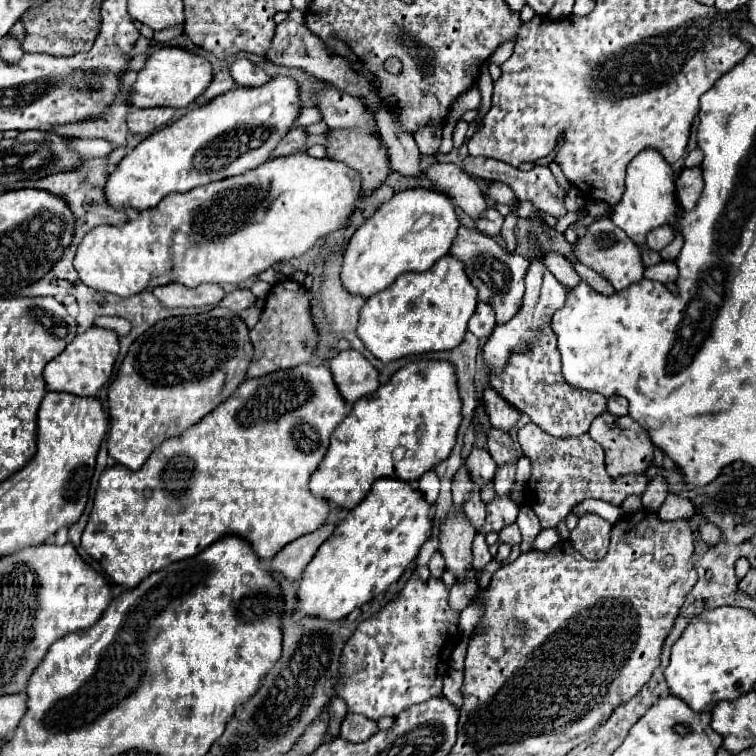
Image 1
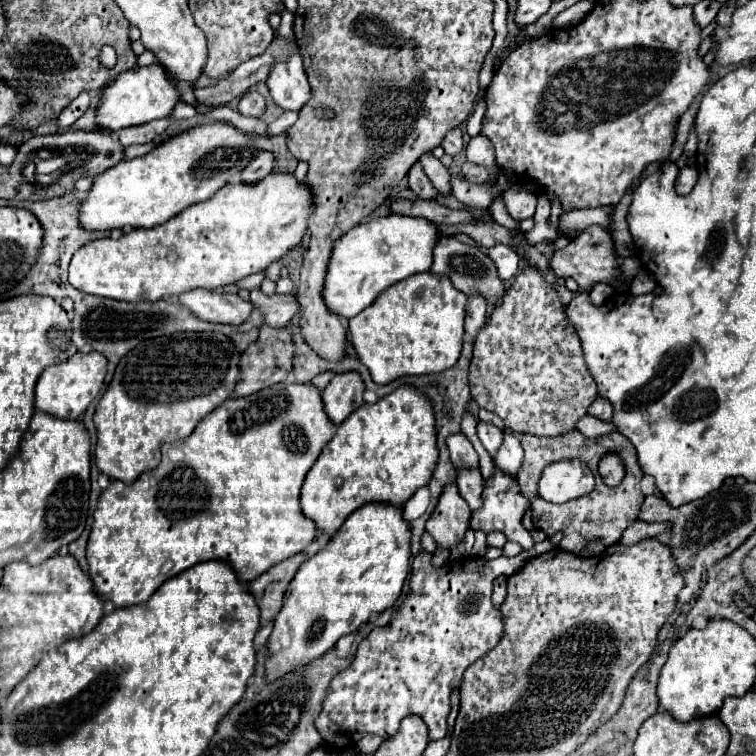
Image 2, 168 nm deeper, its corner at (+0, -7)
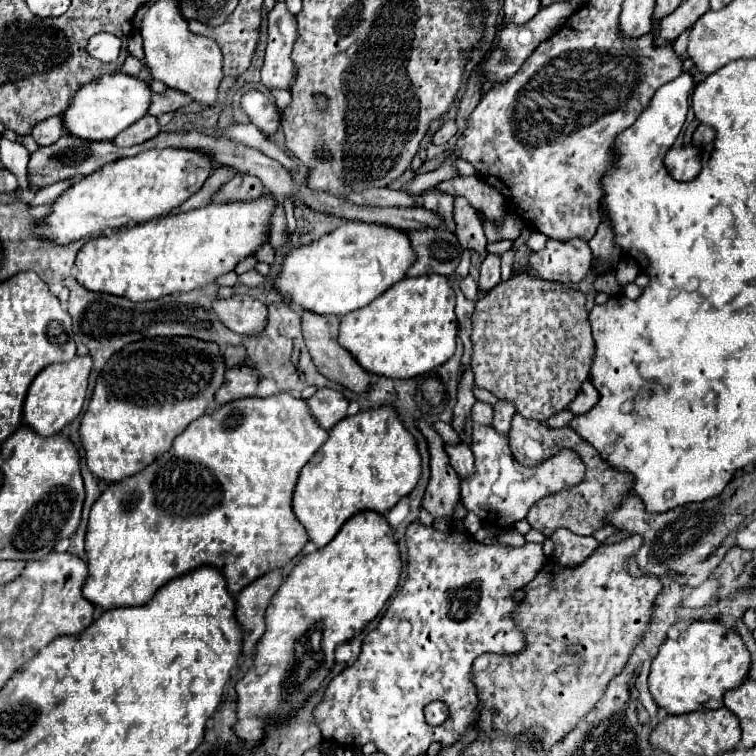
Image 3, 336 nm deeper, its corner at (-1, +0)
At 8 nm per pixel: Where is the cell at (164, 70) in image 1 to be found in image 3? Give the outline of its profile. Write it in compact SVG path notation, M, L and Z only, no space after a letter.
M123 72L103 74L101 78L89 82L89 86L83 86L75 94L73 102L69 104L69 110L63 112L63 120L73 136L85 140L113 140L121 130L125 130L147 114L151 96L153 90L149 82L139 76L129 76Z

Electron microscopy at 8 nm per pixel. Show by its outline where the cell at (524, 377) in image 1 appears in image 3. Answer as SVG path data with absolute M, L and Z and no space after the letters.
M523 270L513 274L509 280L499 282L493 290L475 302L471 324L471 370L475 374L475 386L493 392L503 402L511 402L525 418L533 418L545 424L551 416L569 408L569 404L577 398L581 384L589 378L595 342L587 322L585 294L575 288L537 278L529 270Z

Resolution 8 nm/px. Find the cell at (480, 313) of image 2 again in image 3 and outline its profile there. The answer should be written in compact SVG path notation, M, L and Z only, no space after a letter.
M467 276L467 278L461 282L461 292L463 292L465 298L471 300L471 302L477 302L477 300L479 300L479 294L481 294L477 282L475 282L471 276Z

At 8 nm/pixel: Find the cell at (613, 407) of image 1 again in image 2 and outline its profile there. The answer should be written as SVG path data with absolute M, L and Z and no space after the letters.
M596 397L596 401L592 401L592 405L588 409L588 415L596 417L596 419L600 417L604 421L610 421L612 419L612 405L610 405L610 401L606 401L602 397Z

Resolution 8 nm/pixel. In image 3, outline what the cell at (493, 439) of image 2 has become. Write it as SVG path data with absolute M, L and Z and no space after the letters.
M475 402L473 406L473 422L479 426L491 426L493 424L493 408L483 402Z

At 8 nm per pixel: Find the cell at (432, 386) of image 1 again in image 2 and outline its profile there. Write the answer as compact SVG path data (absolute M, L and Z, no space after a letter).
M402 385L394 393L378 399L374 405L362 405L338 427L336 435L322 449L320 457L304 479L300 495L302 513L304 517L312 519L322 533L332 537L342 527L346 517L366 503L388 503L402 507L416 493L416 489L428 485L432 469L436 467L436 457L438 449L432 403L412 385Z

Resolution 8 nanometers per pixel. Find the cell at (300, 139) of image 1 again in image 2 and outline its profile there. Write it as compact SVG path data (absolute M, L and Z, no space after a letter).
M260 151L256 159L244 169L244 173L240 175L240 181L246 185L262 181L272 171L272 167L274 167L274 155L268 151Z

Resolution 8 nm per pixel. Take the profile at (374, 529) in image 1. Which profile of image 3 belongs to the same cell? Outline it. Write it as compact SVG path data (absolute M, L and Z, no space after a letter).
M373 510L351 516L327 546L299 560L267 608L267 630L257 642L253 668L237 682L239 738L243 738L249 746L255 746L261 742L261 726L269 714L277 714L277 710L289 710L289 706L301 706L301 702L305 702L305 698L321 686L329 668L333 666L335 646L339 642L351 640L357 630L361 630L381 612L401 580L401 568L403 564L399 546L395 542L395 530L387 522L385 514Z

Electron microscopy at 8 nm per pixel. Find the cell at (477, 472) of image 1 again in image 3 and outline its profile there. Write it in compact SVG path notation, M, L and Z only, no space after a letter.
M437 422L435 430L441 434L441 438L445 440L445 444L447 444L447 446L455 446L455 444L459 444L459 442L461 442L461 436L453 430L453 426L451 426L451 424Z

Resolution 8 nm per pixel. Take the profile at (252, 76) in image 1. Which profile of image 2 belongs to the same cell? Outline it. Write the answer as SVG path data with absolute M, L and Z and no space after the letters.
M250 89L248 93L244 93L244 97L238 101L238 111L244 117L254 117L254 119L262 117L264 109L266 109L266 101L256 89Z

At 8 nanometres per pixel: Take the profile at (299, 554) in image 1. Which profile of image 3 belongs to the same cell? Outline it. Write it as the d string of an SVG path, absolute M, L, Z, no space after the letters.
M283 568L271 570L237 594L237 620L245 630L243 654L253 654L255 644L265 632L265 610L283 582Z

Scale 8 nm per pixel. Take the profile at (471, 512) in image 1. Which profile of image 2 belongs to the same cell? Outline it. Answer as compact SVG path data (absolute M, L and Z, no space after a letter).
M458 469L456 473L456 485L460 489L460 495L466 499L470 509L478 509L482 503L482 487L484 479L478 469Z

